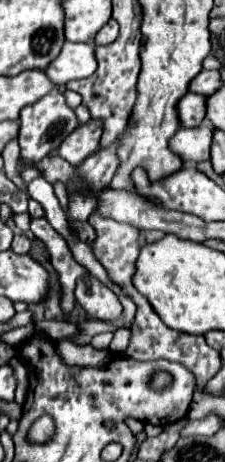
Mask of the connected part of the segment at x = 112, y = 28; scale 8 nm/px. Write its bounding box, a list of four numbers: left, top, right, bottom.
[95,18,119,44]

